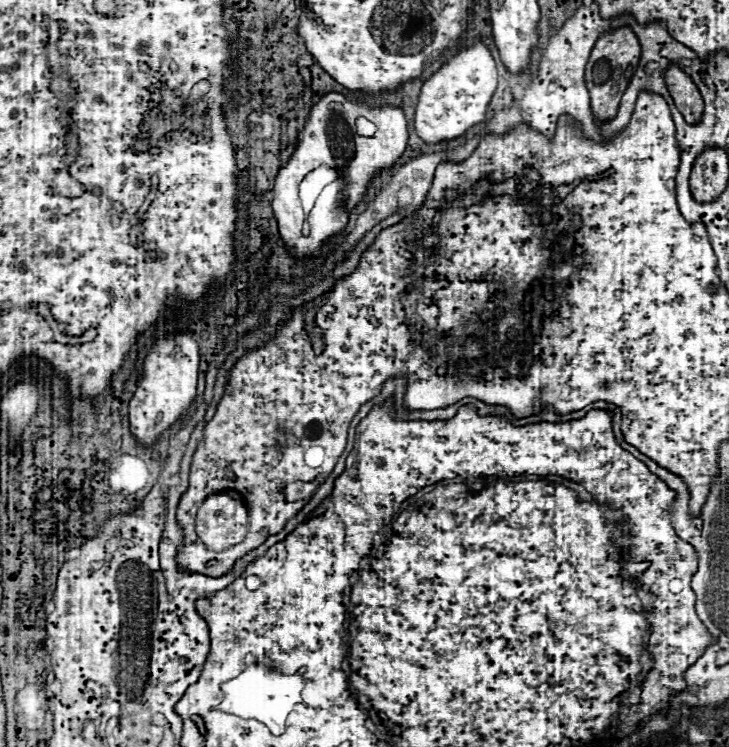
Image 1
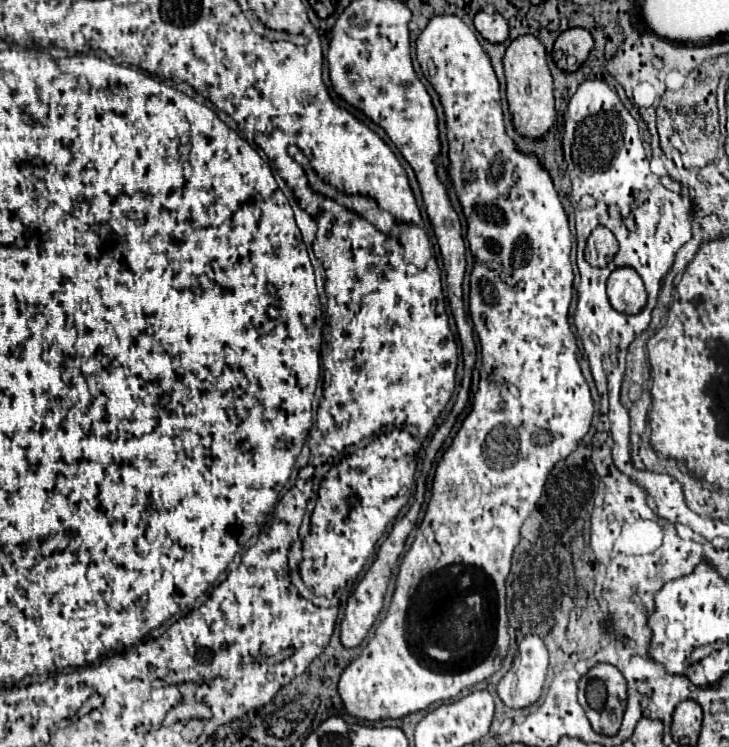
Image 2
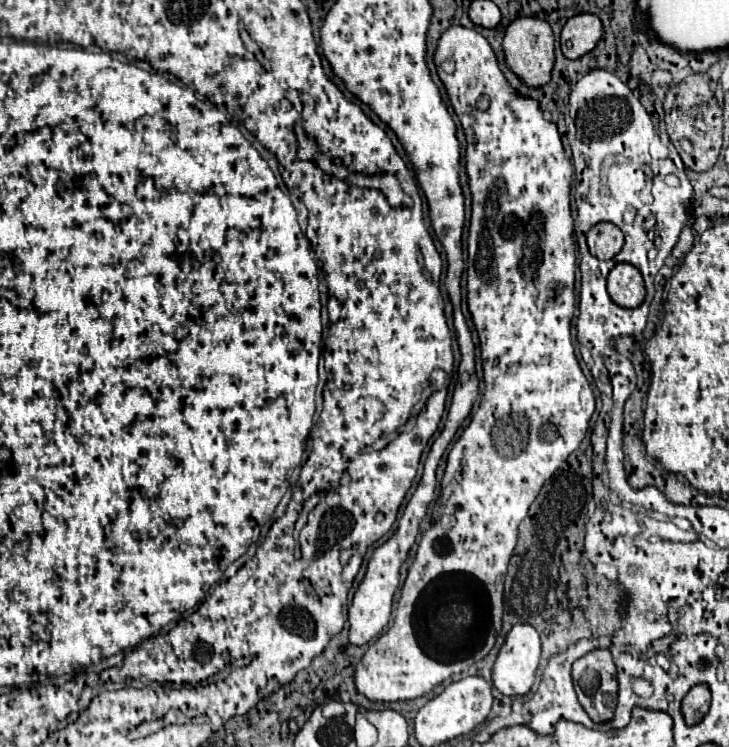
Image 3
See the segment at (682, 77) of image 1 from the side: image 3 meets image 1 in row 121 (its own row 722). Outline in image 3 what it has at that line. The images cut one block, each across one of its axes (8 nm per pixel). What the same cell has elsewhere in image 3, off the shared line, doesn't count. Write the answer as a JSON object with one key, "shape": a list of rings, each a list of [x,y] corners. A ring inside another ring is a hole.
{"shape":[[[704,684],[694,686],[682,700],[682,716],[688,726],[702,722],[710,708],[710,690]]]}

